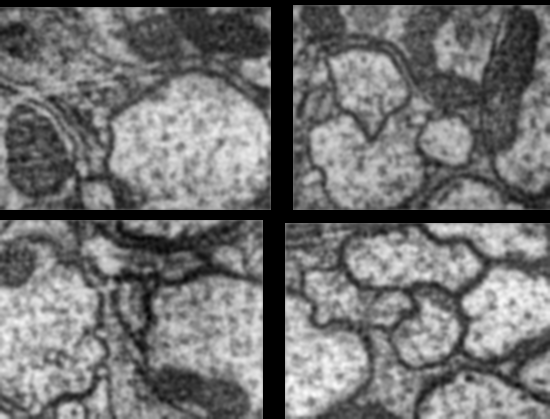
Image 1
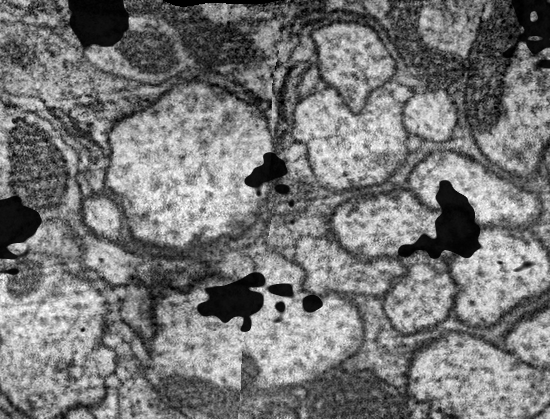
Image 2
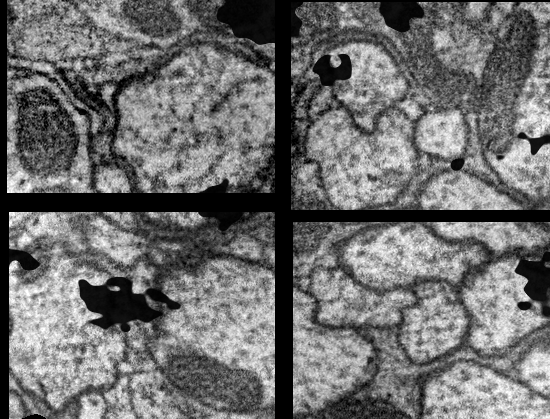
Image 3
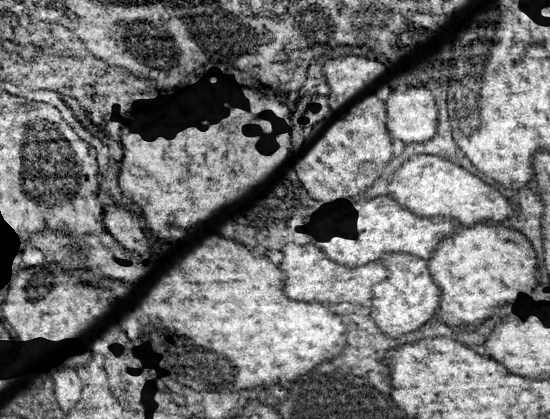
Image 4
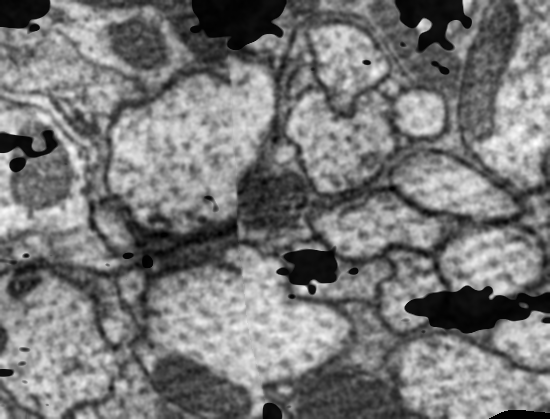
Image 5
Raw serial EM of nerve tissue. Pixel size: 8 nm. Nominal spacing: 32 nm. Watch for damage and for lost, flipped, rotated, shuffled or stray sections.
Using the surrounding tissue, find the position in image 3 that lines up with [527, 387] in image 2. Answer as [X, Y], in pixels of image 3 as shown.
[542, 418]

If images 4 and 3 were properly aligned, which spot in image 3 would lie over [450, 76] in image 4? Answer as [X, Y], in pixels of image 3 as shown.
[483, 98]

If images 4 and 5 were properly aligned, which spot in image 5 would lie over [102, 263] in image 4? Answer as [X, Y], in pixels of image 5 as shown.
[87, 257]

